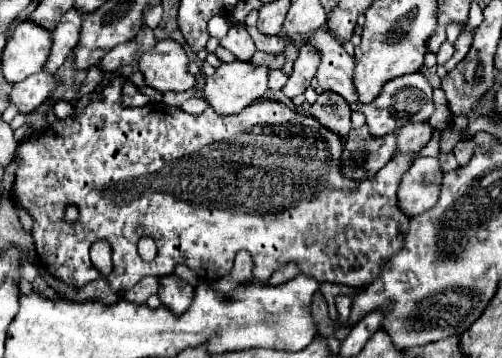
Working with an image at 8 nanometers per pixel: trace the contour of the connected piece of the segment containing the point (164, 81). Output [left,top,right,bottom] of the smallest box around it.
[138,39,196,93]

